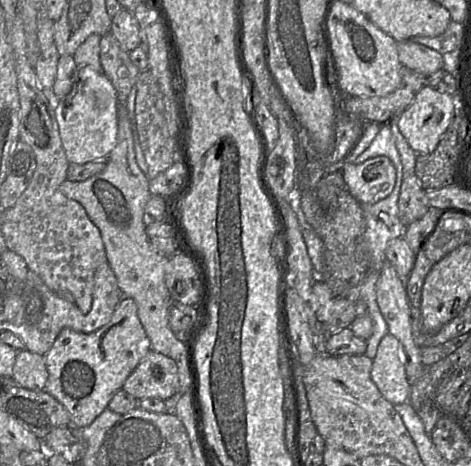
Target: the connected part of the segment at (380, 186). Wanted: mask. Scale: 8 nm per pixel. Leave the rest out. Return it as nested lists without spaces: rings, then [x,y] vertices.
[[[385,156],[371,158],[361,164],[339,165],[344,185],[360,204],[375,204],[393,190],[396,170]]]

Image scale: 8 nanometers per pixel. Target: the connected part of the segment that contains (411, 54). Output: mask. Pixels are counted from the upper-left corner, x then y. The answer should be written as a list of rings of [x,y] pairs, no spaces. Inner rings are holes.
[[[410,40],[397,43],[398,59],[404,68],[425,76],[443,68],[443,58],[437,51]]]

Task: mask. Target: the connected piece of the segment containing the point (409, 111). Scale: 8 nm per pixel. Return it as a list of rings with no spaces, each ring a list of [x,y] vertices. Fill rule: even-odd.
[[[425,85],[412,103],[398,116],[397,127],[417,155],[431,154],[455,117],[453,97]]]

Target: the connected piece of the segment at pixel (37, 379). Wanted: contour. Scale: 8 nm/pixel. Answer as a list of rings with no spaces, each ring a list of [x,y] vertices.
[[[19,350],[11,377],[21,386],[33,391],[45,391],[48,371],[44,355]]]

